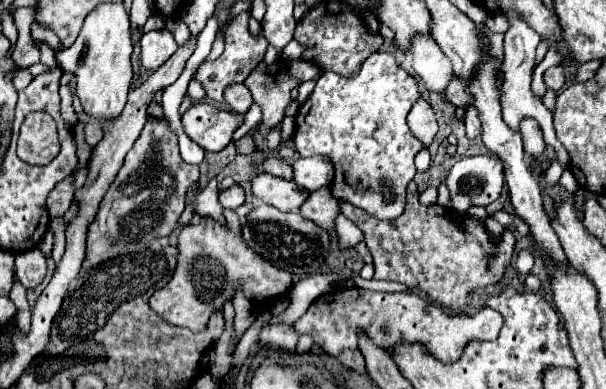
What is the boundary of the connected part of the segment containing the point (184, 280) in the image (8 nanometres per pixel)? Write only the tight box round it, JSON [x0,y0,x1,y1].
[149,211,291,331]

